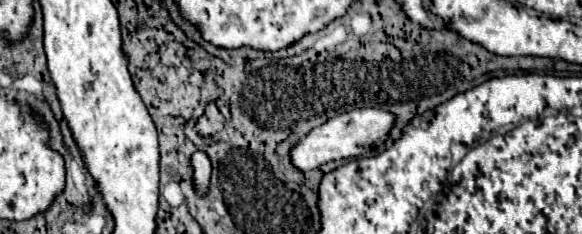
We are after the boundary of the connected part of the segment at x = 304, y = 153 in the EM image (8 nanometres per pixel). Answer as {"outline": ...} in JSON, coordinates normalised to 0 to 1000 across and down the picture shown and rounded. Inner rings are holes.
{"outline":[[[619,462],[619,470],[584,487],[570,513],[564,513],[560,530],[540,547],[536,564],[529,564],[522,581],[522,598],[515,598],[515,615],[509,615],[509,632],[502,632],[502,650],[498,650],[502,709],[526,735],[526,726],[540,726],[570,684],[598,684],[598,675],[632,658],[660,615],[660,598],[667,590],[667,573],[674,556],[674,530],[677,530],[677,496],[670,479],[660,479],[649,462]]]}

